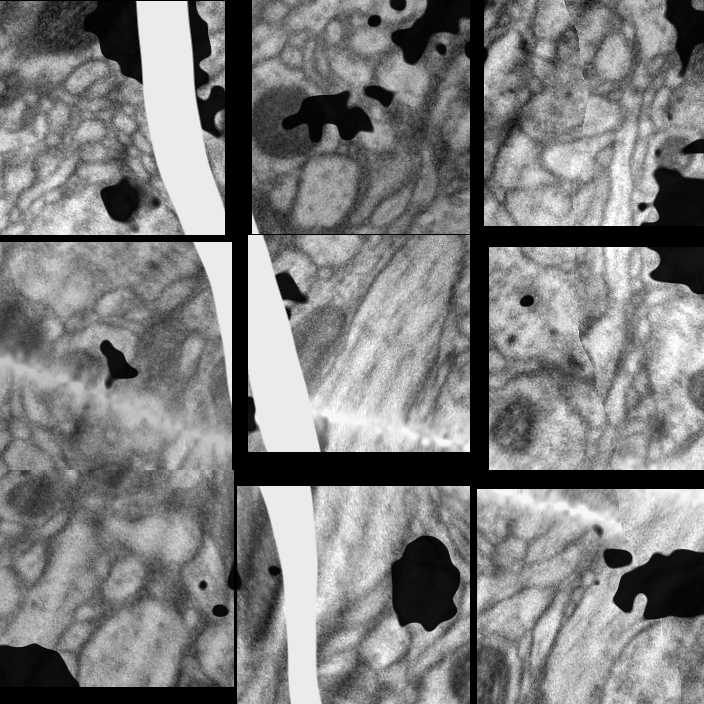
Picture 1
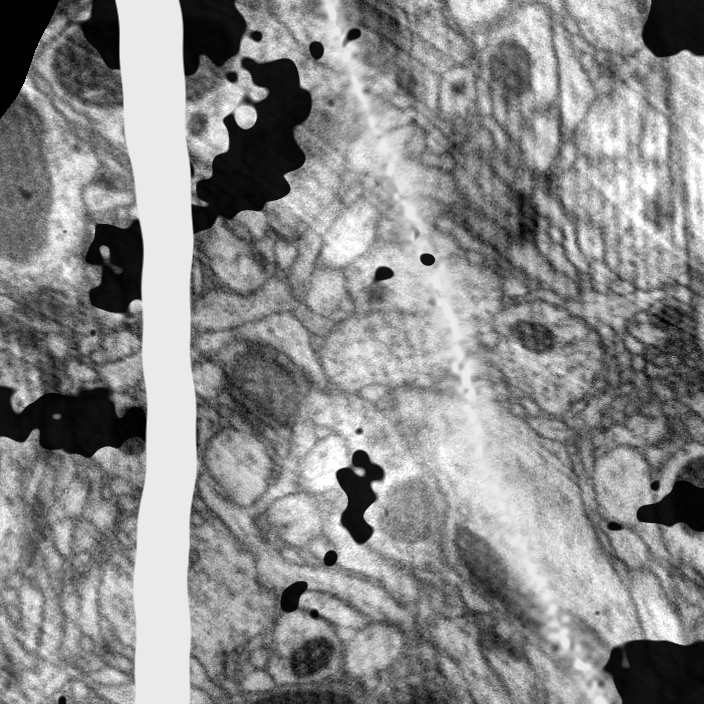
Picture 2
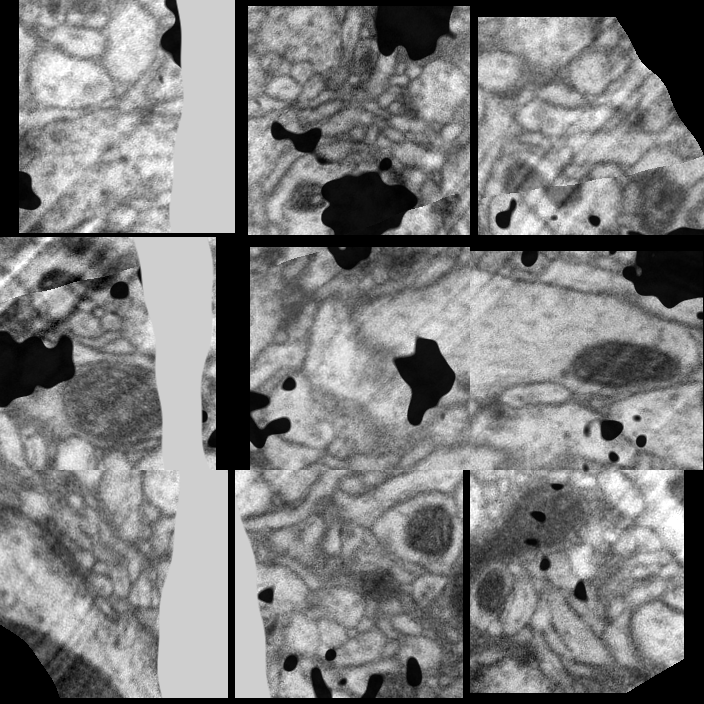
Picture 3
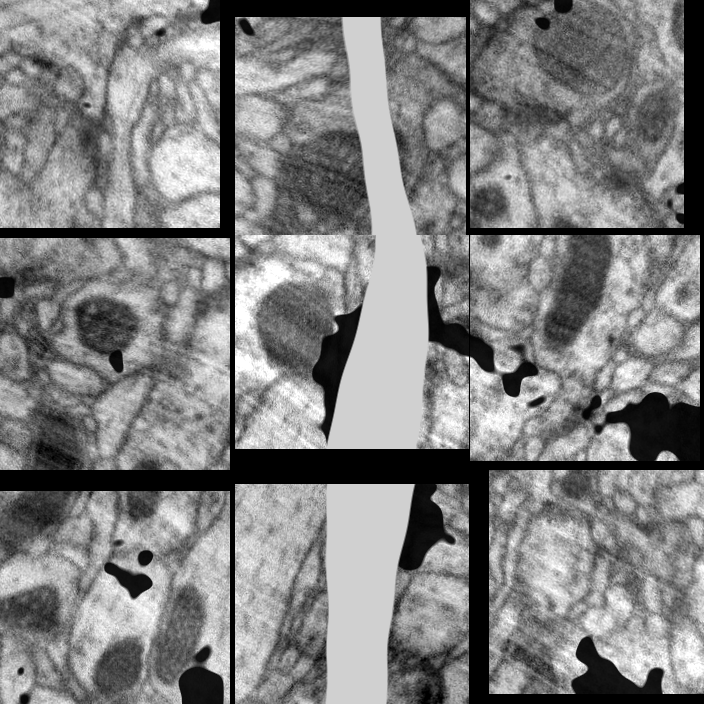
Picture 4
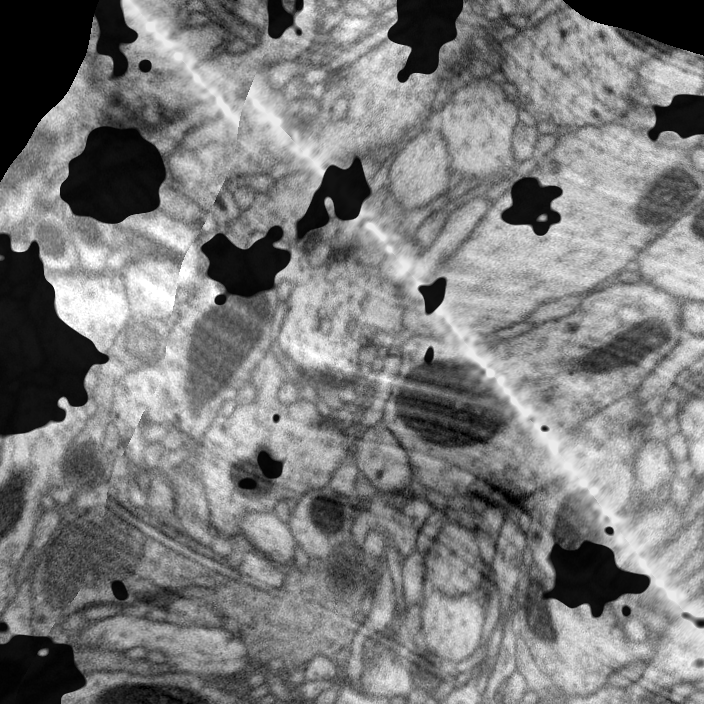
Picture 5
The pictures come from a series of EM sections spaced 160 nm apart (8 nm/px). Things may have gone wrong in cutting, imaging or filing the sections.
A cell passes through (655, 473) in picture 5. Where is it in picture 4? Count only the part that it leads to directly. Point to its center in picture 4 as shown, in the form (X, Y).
(80, 380)

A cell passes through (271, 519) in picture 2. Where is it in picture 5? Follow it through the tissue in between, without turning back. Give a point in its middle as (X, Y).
(454, 561)

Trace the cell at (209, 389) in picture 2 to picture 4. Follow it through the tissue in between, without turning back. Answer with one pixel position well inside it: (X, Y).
(258, 116)

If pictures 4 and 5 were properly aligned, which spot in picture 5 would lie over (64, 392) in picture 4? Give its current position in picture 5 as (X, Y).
(660, 437)

